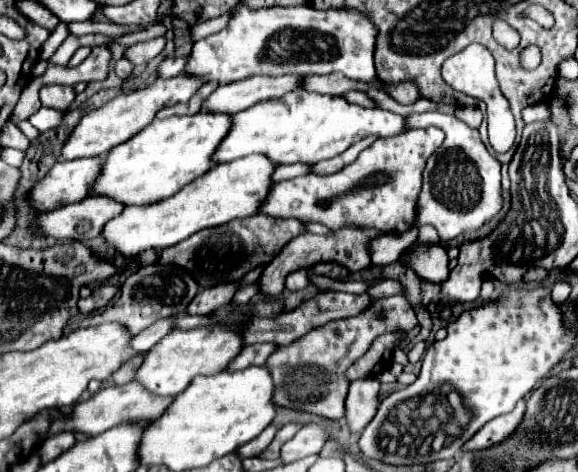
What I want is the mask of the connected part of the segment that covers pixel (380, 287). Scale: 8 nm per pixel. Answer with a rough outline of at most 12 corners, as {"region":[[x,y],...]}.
{"region":[[386,279],[374,285],[374,299],[390,295],[406,295],[404,285],[396,279]]}

